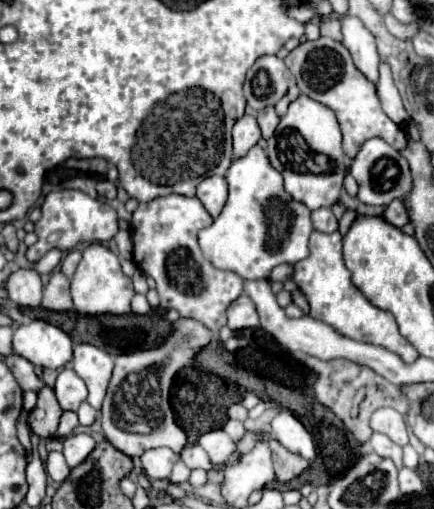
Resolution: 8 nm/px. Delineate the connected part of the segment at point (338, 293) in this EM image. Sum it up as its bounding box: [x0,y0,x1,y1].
[292,231,418,363]

